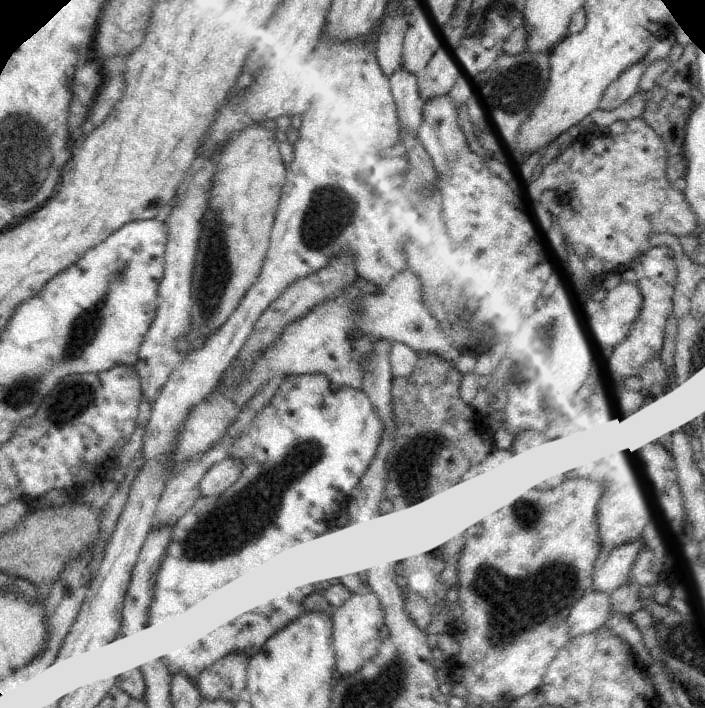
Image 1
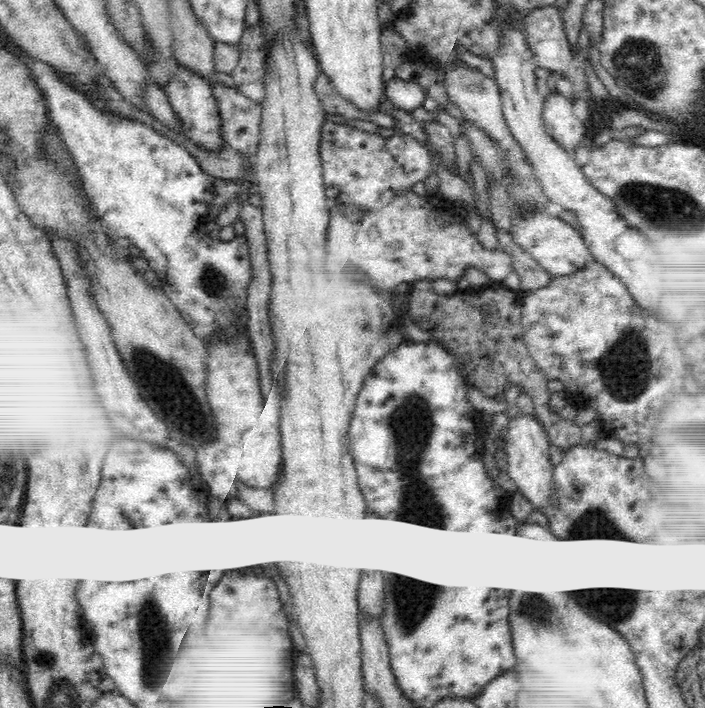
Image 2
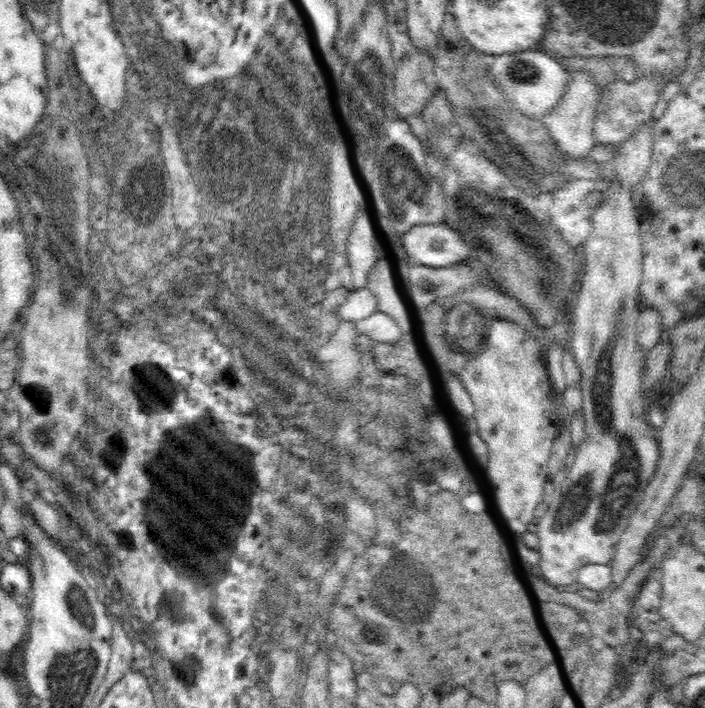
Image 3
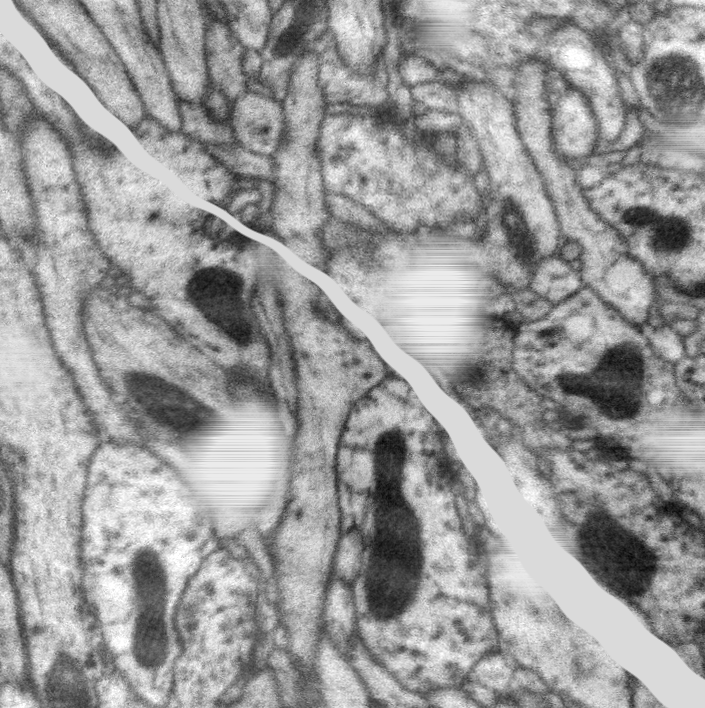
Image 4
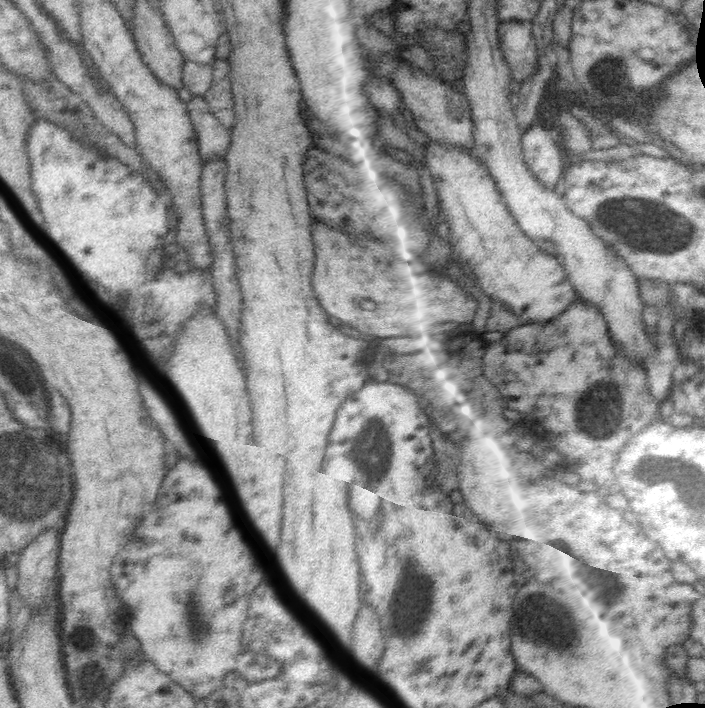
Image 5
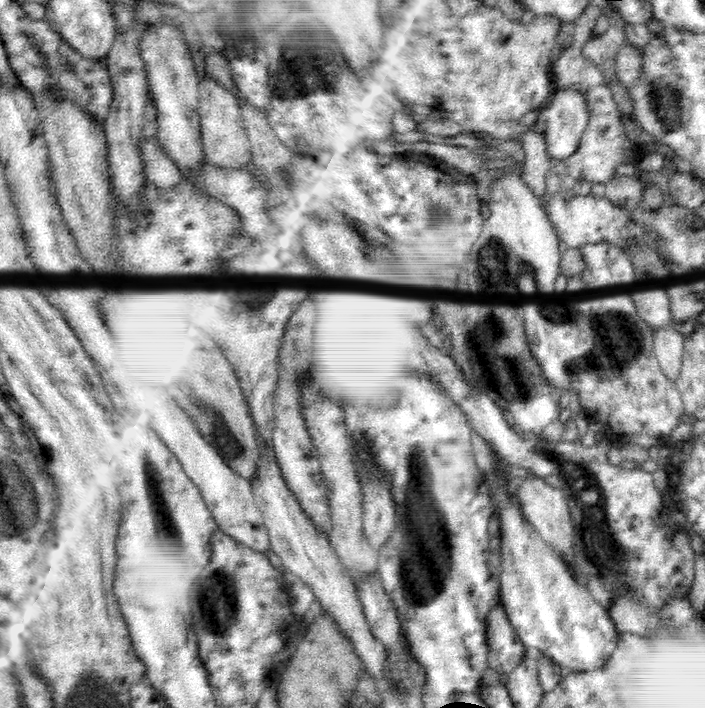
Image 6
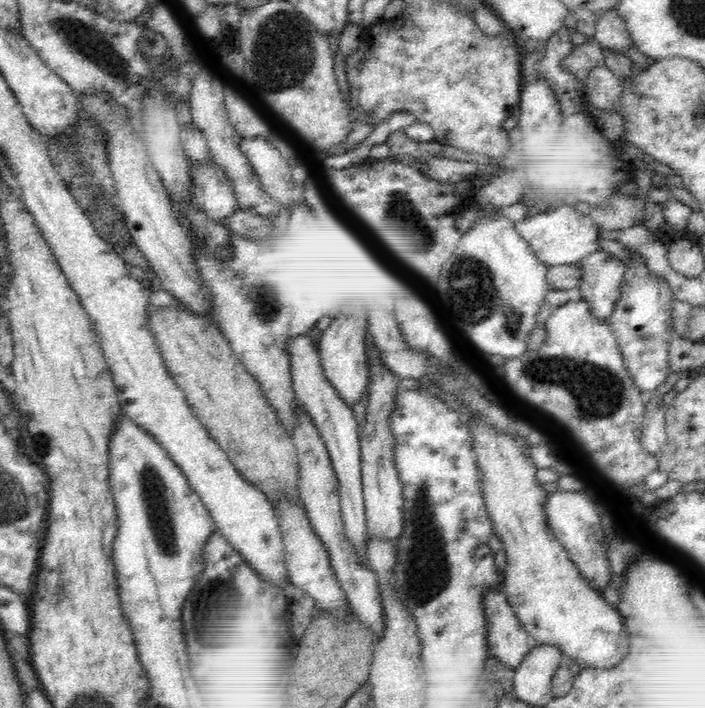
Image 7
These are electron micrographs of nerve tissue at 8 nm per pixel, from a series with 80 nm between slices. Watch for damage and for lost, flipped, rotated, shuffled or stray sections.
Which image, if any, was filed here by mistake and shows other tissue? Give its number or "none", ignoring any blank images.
3

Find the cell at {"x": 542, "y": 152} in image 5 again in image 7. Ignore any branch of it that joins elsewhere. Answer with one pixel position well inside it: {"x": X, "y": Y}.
{"x": 541, "y": 119}

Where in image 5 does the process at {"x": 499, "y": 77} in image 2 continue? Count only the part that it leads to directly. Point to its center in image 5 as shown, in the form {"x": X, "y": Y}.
{"x": 599, "y": 277}

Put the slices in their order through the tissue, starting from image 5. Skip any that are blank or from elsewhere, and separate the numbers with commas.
5, 2, 4, 1, 6, 7

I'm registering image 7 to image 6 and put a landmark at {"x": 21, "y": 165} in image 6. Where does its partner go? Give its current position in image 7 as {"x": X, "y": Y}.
{"x": 58, "y": 130}

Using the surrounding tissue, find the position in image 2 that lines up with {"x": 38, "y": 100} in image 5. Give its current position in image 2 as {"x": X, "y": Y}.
{"x": 59, "y": 71}

